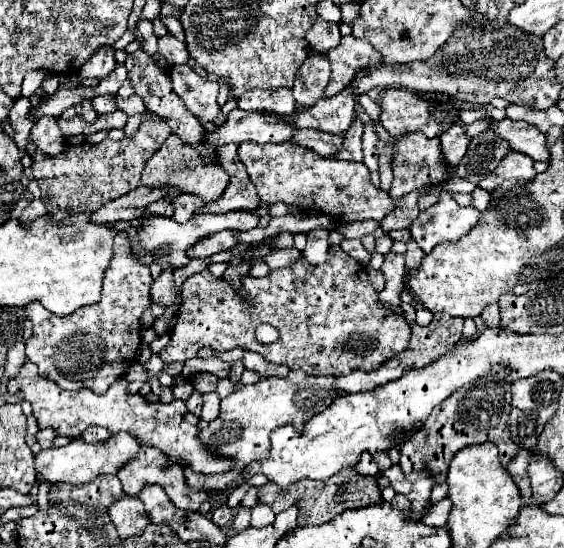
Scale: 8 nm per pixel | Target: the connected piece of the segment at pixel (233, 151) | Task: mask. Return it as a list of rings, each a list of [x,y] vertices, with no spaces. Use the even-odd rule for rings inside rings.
[[[224,145],[220,147],[220,165],[224,165],[224,171],[230,175],[230,183],[224,189],[220,201],[212,201],[200,209],[200,213],[194,213],[194,217],[202,213],[228,213],[234,209],[256,209],[260,205],[260,199],[256,197],[256,187],[252,187],[252,181],[248,179],[248,173],[238,157],[238,145]]]

